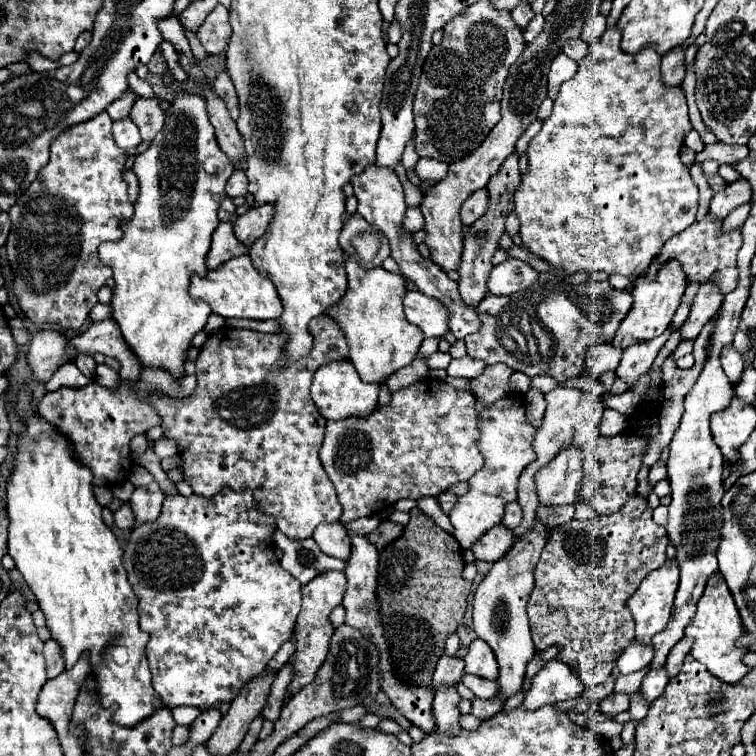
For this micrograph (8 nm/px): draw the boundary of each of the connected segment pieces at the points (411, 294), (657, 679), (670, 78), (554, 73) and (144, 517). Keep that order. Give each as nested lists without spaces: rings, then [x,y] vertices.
[[[408,291],[404,295],[404,313],[410,323],[420,327],[426,339],[430,337],[442,339],[450,331],[448,327],[450,311],[434,297],[428,297],[420,291]]]
[[[664,669],[652,671],[652,673],[648,673],[648,677],[644,677],[642,687],[640,687],[640,695],[646,699],[646,703],[652,703],[652,699],[656,699],[664,691],[666,683],[668,683],[668,675]]]
[[[676,47],[662,55],[662,81],[666,85],[680,85],[684,79],[684,49]]]
[[[562,53],[562,55],[556,55],[556,57],[552,59],[550,73],[548,73],[548,95],[550,95],[552,99],[556,99],[560,85],[562,85],[564,81],[572,79],[572,77],[576,75],[576,71],[578,71],[578,63],[576,63],[576,61],[568,59],[568,55],[564,55],[564,53]]]
[[[150,483],[146,487],[138,487],[130,499],[130,507],[132,507],[134,519],[136,519],[134,527],[140,527],[140,523],[148,523],[152,519],[158,519],[162,503],[164,503],[164,495],[156,483]]]

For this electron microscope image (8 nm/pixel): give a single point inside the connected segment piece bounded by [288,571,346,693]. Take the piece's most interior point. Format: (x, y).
(321, 595)

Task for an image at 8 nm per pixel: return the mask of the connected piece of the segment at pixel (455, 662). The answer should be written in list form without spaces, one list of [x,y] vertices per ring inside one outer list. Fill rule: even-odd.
[[[442,655],[438,665],[436,665],[436,671],[434,671],[434,677],[432,677],[432,683],[430,683],[430,691],[434,693],[440,687],[448,687],[448,685],[460,683],[462,673],[464,673],[464,661],[462,659]]]

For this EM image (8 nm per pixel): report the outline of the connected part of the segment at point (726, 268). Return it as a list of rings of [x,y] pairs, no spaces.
[[[706,215],[702,221],[694,221],[692,227],[684,229],[680,235],[674,235],[668,239],[668,243],[660,251],[660,259],[678,259],[684,267],[684,273],[688,281],[704,283],[716,273],[716,283],[720,285],[722,293],[728,293],[736,287],[738,271],[736,271],[736,253],[742,247],[740,227],[730,233],[720,233],[720,221],[714,221],[710,215]]]

